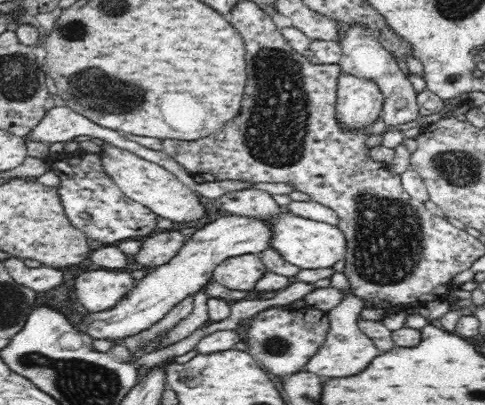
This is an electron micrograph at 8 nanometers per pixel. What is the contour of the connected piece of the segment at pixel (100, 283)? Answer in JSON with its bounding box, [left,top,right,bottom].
[74,270,137,312]

